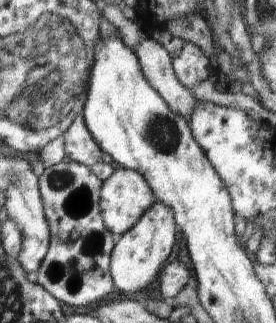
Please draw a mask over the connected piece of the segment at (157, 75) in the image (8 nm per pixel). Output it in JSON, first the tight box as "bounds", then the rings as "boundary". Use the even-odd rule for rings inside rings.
{"bounds":[134,37,199,121],"boundary":[[[148,37],[136,43],[134,54],[138,57],[144,77],[148,79],[152,88],[158,91],[158,95],[162,97],[172,113],[190,121],[192,111],[198,105],[199,100],[192,95],[190,89],[186,89],[178,81],[168,51],[160,43]]]}

